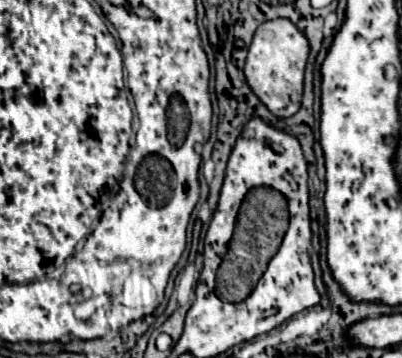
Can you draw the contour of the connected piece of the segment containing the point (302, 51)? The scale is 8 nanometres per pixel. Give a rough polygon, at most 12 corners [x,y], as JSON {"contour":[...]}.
{"contour":[[285,17],[255,31],[253,93],[277,117],[301,107],[305,33]]}

